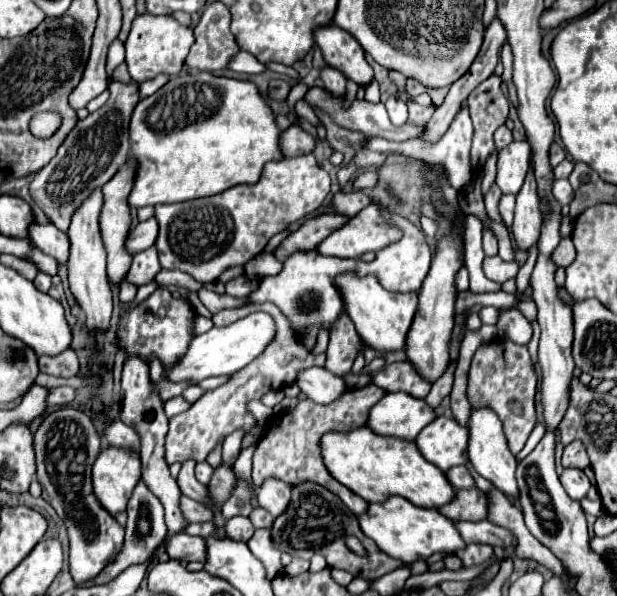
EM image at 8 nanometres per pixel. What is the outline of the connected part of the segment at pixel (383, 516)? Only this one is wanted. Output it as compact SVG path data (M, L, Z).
M391 496L385 502L369 504L367 512L357 516L357 520L367 538L371 538L385 554L403 560L405 564L415 560L427 560L435 552L457 552L465 548L465 542L455 530L453 520L445 518L435 508L413 506L399 496Z

